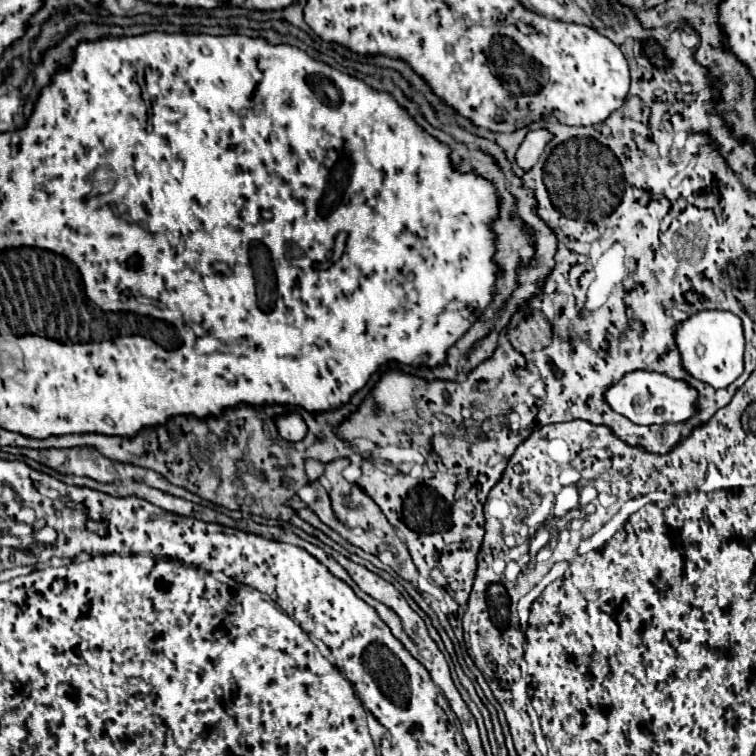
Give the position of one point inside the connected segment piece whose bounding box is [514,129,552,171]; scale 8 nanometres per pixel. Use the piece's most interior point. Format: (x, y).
(526, 157)

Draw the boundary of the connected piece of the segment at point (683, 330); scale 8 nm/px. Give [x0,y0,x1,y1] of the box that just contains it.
[674,311,744,389]

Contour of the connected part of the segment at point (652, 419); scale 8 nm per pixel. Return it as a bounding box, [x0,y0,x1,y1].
[604,371,698,425]

